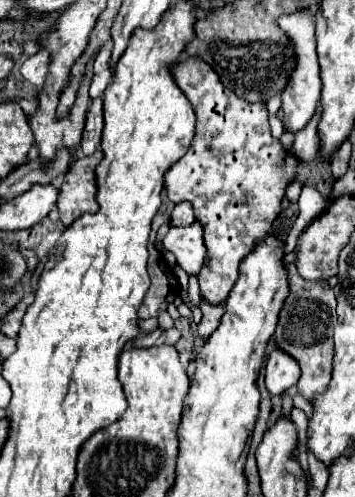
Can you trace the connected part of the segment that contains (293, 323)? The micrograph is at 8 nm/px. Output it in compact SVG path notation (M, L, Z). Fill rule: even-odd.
M289 255L289 263L285 263L289 277L289 295L279 311L279 323L273 333L275 347L291 355L299 367L301 377L297 381L297 391L311 399L315 393L323 393L331 381L331 361L333 361L333 329L337 325L335 313L335 295L333 289L325 281L305 281L297 273L293 257Z

